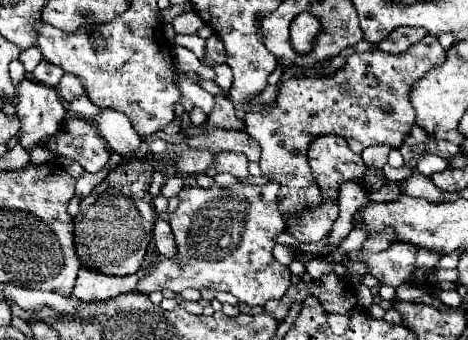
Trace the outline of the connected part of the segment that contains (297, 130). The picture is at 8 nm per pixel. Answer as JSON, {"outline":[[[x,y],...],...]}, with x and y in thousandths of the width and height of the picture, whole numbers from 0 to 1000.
{"outline":[[[919,100],[859,159],[829,159],[808,141],[782,159],[761,153],[748,165],[748,194],[722,200],[701,224],[628,224],[603,235],[594,247],[594,282],[581,324],[568,335],[521,341],[526,388],[551,412],[560,435],[560,506],[577,512],[581,529],[603,547],[594,576],[607,635],[620,635],[654,606],[679,606],[688,588],[654,465],[667,400],[722,394],[739,406],[748,441],[761,453],[808,424],[850,435],[889,359],[889,324],[876,306],[880,247],[893,241],[915,206],[949,188],[949,171],[953,147],[940,135],[936,112]]]}

